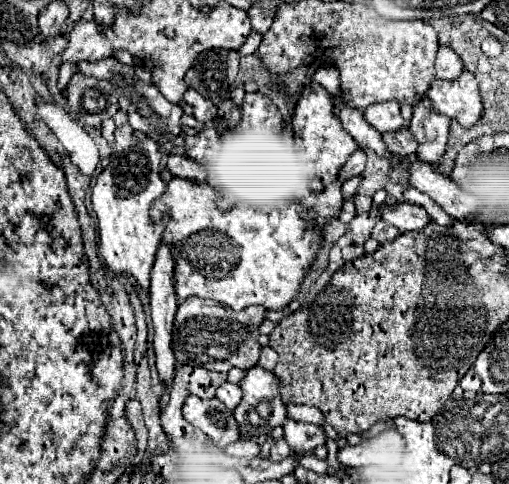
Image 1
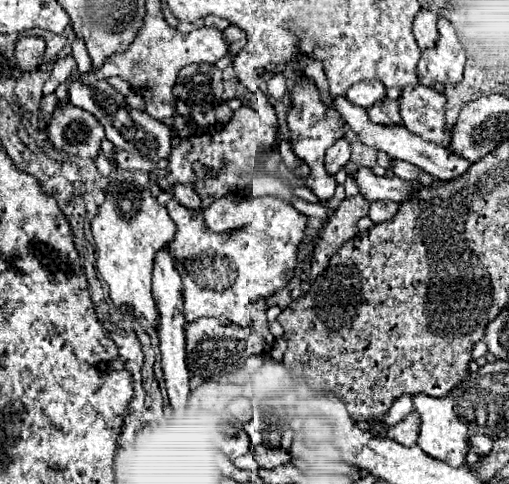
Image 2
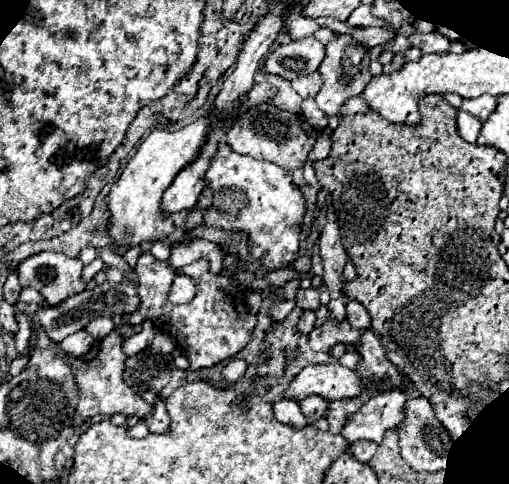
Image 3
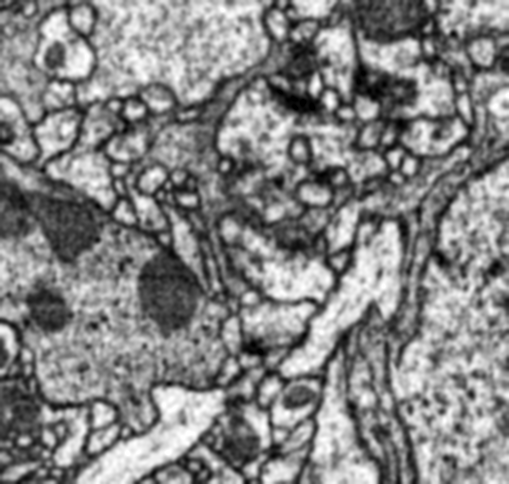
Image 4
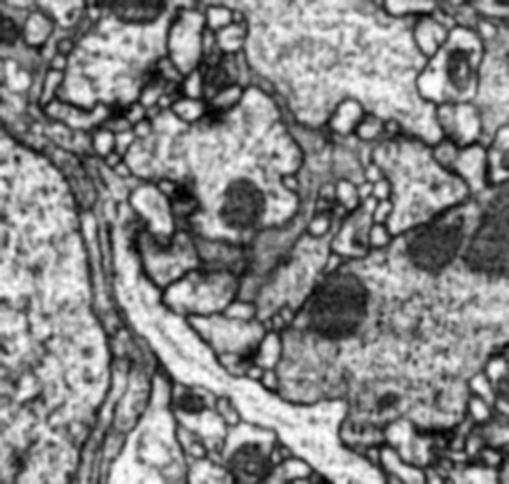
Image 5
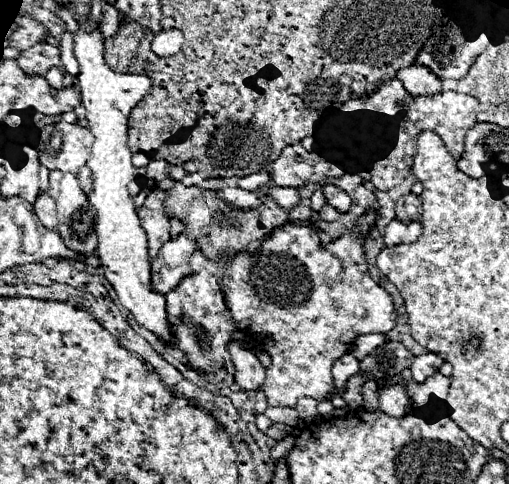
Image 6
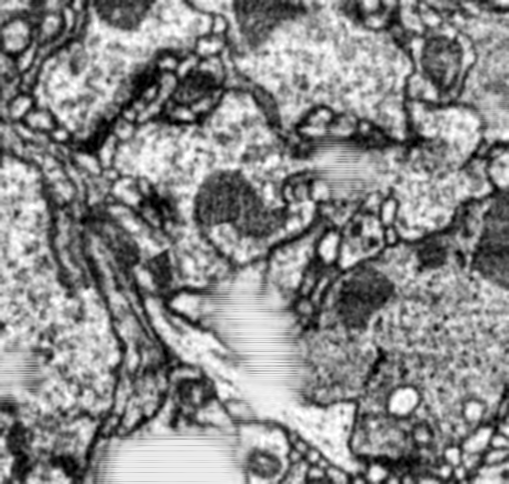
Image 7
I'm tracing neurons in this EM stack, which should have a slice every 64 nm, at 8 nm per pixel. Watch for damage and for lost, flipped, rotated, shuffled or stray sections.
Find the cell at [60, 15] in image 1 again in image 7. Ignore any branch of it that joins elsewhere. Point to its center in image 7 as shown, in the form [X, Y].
[16, 36]

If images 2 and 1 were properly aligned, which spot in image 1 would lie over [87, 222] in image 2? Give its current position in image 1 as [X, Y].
[90, 195]

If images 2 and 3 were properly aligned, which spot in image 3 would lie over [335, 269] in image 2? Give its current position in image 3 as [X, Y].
[350, 229]

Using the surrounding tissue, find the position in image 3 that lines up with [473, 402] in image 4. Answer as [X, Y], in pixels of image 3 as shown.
[123, 11]

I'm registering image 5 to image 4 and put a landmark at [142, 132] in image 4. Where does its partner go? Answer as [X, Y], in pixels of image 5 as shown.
[368, 151]

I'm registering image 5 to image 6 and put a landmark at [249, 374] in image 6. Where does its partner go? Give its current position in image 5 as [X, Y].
[143, 192]

